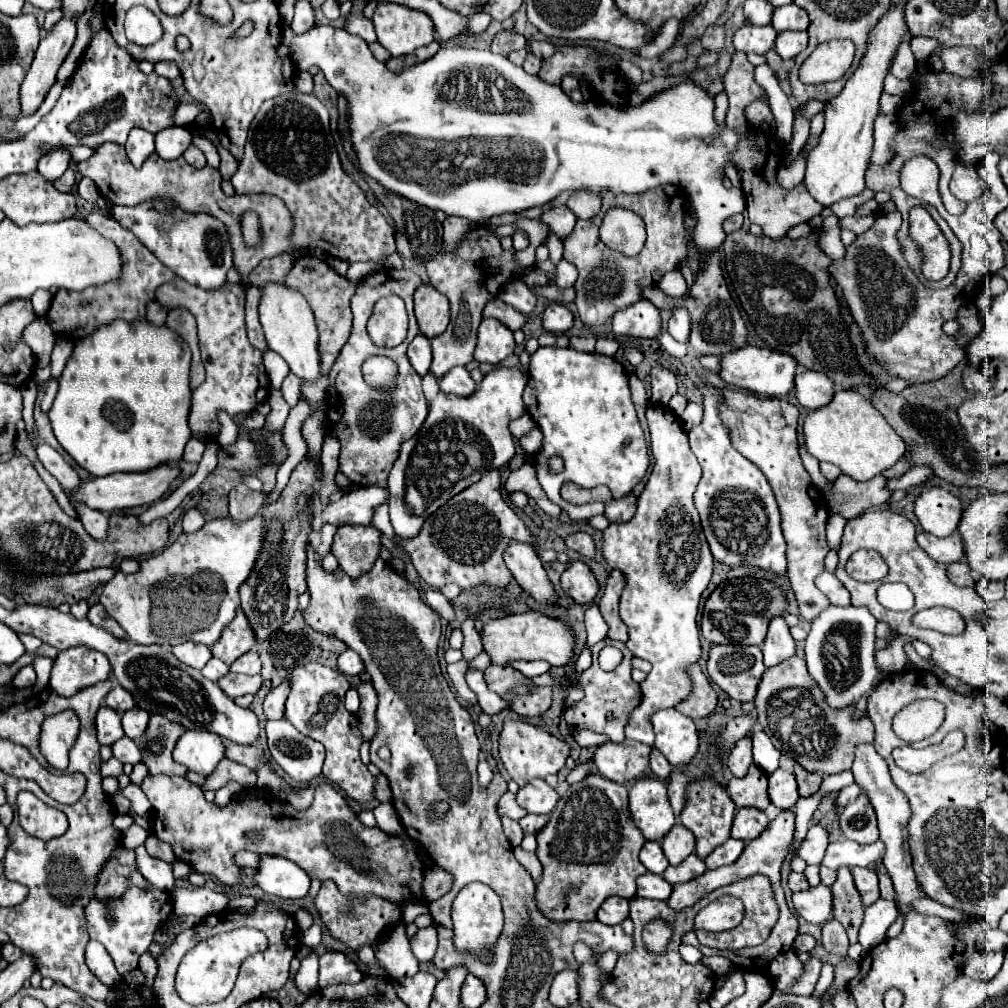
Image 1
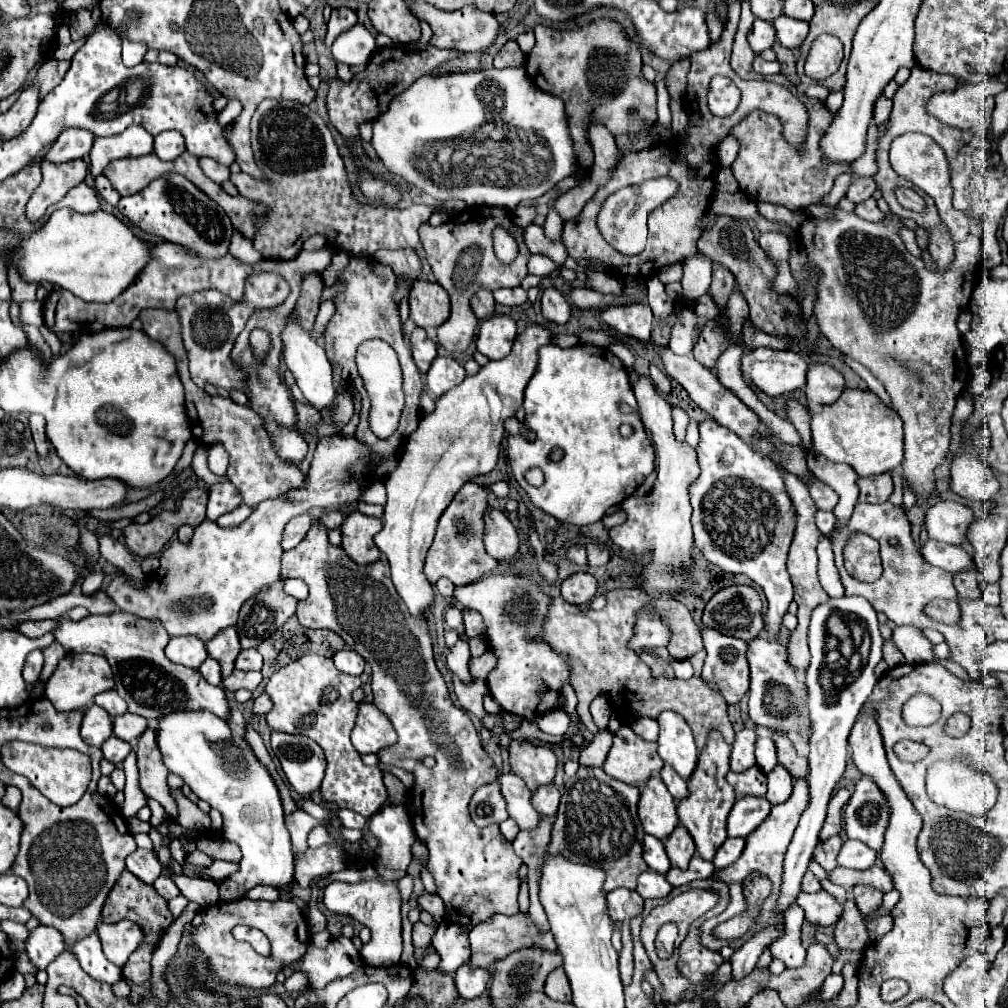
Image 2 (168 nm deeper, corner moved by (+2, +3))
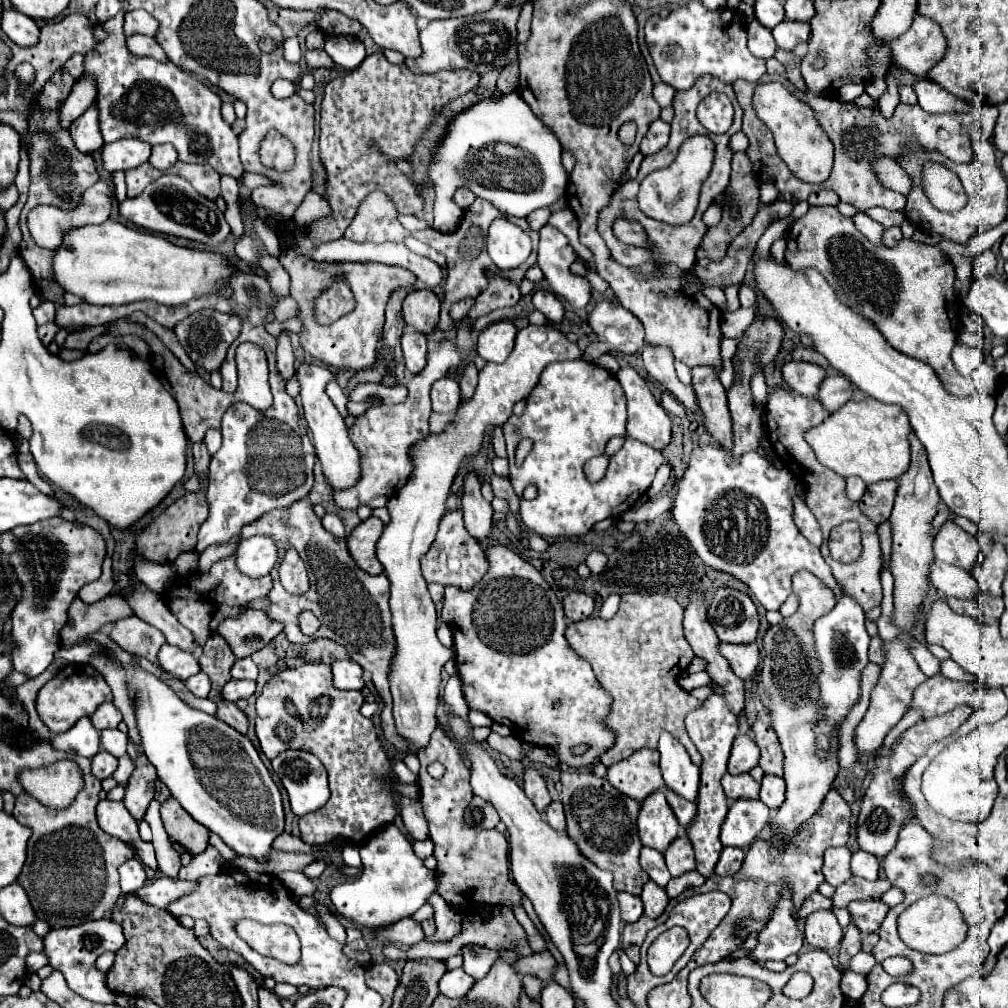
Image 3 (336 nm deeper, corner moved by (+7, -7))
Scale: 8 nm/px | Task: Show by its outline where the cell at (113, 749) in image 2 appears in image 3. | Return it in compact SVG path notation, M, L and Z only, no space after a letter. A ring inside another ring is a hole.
M99 751L99 753L91 759L91 773L93 773L99 781L111 777L115 769L117 769L117 759L115 759L111 753L107 753L107 751Z

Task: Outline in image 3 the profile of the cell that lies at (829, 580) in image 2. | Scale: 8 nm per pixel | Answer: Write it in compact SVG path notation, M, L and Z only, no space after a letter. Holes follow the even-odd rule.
M705 445L691 453L689 469L679 485L679 493L673 507L673 517L681 533L689 539L695 553L703 559L705 565L731 573L743 581L753 597L767 609L777 611L792 593L791 580L799 570L807 570L819 577L827 587L841 595L841 589L831 573L831 567L821 557L821 551L801 537L799 529L793 523L793 495L795 495L795 477L787 469L775 469L763 455L745 453L741 459L735 459L729 451L719 445Z

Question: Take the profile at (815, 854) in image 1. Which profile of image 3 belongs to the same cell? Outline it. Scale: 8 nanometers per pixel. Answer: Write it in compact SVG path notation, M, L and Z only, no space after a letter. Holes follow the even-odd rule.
M829 847L825 851L825 863L823 863L823 873L827 883L831 883L833 887L843 885L845 881L849 881L849 877L853 877L851 873L851 851L847 847Z

